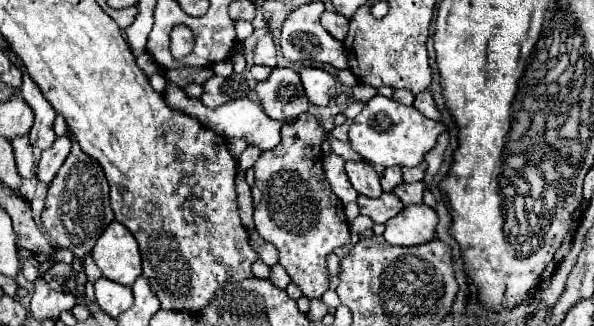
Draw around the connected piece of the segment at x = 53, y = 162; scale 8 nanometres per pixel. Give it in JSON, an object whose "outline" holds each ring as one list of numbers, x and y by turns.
{"outline":[[67,135,57,137,53,147,43,151,43,155,37,163,37,179,43,183,51,183,53,177,57,175,59,167,63,165,63,161,67,159,69,151,71,151,71,139]]}

